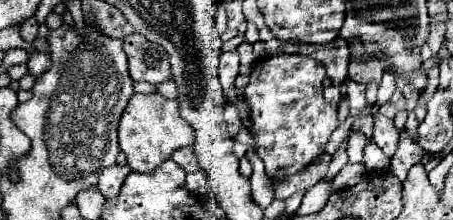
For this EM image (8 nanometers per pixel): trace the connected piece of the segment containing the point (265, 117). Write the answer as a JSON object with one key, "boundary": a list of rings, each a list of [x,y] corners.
{"boundary":[[[280,54],[256,62],[244,94],[252,104],[252,132],[268,178],[288,178],[324,154],[324,146],[338,126],[336,108],[322,96],[324,78],[324,66],[312,56]]]}

